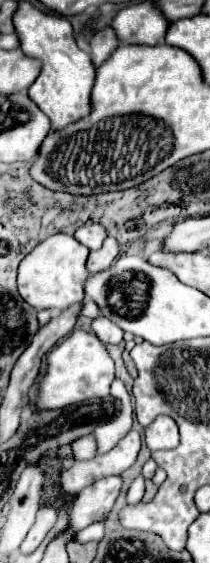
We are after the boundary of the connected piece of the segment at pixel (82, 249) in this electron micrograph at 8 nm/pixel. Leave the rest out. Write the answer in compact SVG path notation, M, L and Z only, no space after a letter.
M54 234L40 242L18 266L18 292L36 310L64 310L84 300L84 280L88 272L84 262L88 248L70 234Z

